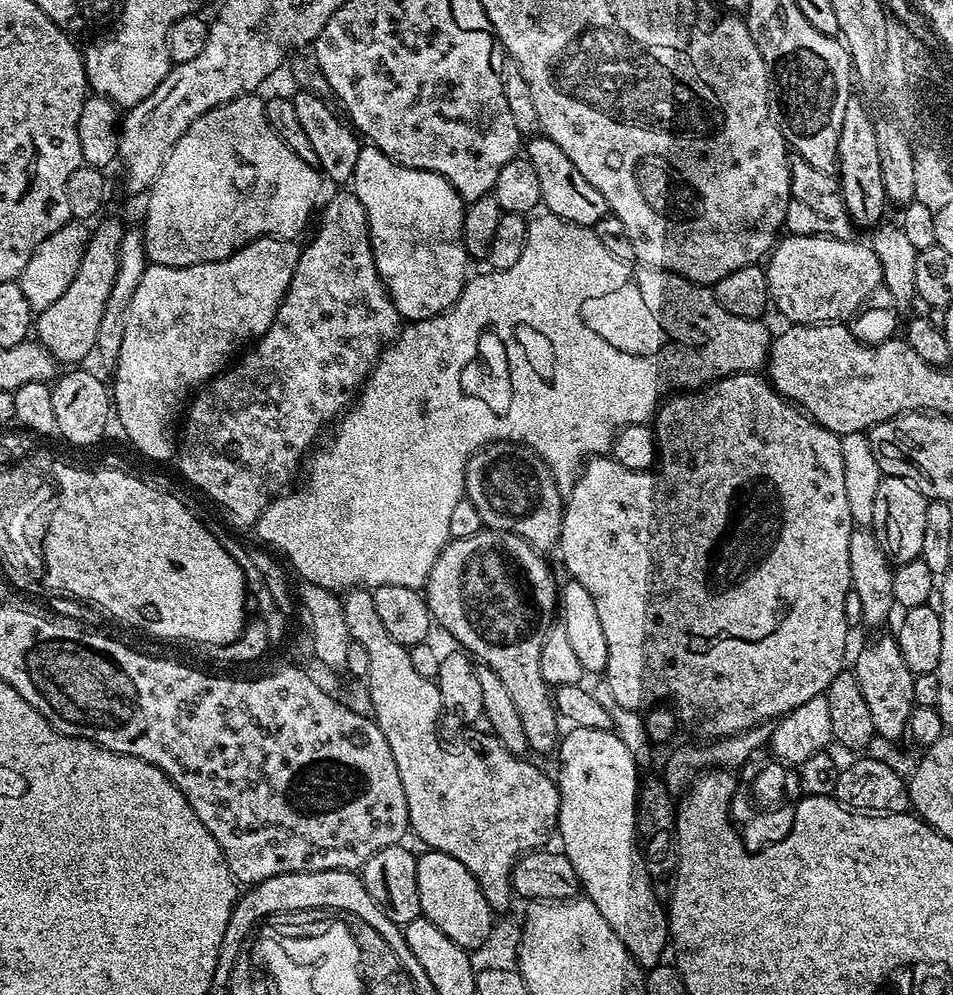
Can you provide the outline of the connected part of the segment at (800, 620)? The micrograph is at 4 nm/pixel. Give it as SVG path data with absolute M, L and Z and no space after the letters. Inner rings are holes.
M736 372L732 376L721 376L719 380L714 380L699 390L688 390L683 394L676 394L665 399L654 417L654 431L658 449L658 467L655 470L635 472L622 466L608 454L591 457L580 469L580 476L572 491L567 493L564 517L560 520L558 553L560 552L561 558L564 559L567 575L573 580L582 582L590 598L594 598L594 607L598 609L598 619L602 622L602 634L606 634L606 650L608 651L606 679L619 707L624 710L636 710L632 708L644 708L655 700L668 700L669 697L674 700L677 696L684 696L688 688L696 688L696 692L704 692L704 696L712 696L712 688L716 688L716 692L728 692L728 688L748 688L748 696L752 696L752 688L756 688L756 696L768 696L768 692L796 692L796 700L800 700L800 692L808 692L808 684L812 684L812 692L816 695L827 693L832 679L845 667L844 651L848 648L848 635L850 635L846 622L846 594L852 587L850 538L854 535L854 525L850 514L850 498L846 498L846 470L842 466L840 437L823 428L811 416L797 408L792 401L784 399L763 375L756 372Z

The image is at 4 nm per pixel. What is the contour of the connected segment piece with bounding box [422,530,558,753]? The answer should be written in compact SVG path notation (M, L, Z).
M481 530L478 534L470 534L470 538L449 539L444 549L438 554L438 558L428 575L428 582L422 589L424 599L428 602L428 609L432 612L433 621L439 627L441 624L461 644L457 645L467 655L475 658L479 663L490 666L490 670L494 670L494 674L498 674L498 678L502 678L502 682L506 685L506 691L509 692L511 700L514 701L514 707L518 710L518 714L522 718L522 730L526 730L528 747L533 753L535 751L548 752L551 748L553 751L558 744L558 732L556 736L556 720L558 721L556 705L553 703L553 697L550 695L550 685L544 681L542 678L542 669L538 667L538 658L542 658L544 639L546 638L546 634L552 629L554 617L558 612L558 580L556 584L556 580L552 577L552 572L548 569L548 564L544 559L545 557L541 553L537 552L532 545L525 542L523 536L515 536L513 532Z

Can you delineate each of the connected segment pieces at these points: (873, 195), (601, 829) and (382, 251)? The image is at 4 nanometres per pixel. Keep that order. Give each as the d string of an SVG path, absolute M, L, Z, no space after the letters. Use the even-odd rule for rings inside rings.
M854 94L846 102L846 114L842 117L840 154L838 157L838 183L840 193L846 202L846 210L852 216L855 227L872 230L881 223L880 215L888 200L883 186L882 166L878 162L878 138L873 113L868 113L869 105L859 95Z
M578 727L569 731L558 744L558 836L560 832L564 857L574 866L586 899L598 906L637 964L650 969L661 963L670 937L668 917L648 877L636 834L638 767L615 731Z
M364 146L358 154L358 162L354 162L350 190L366 210L376 273L401 317L405 321L415 322L448 311L462 294L470 265L469 254L464 248L466 201L454 190L450 181L430 170L393 164L382 149Z

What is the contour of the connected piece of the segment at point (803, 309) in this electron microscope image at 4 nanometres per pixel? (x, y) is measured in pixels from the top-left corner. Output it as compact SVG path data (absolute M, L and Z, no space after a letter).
M785 235L785 240L775 245L771 249L770 255L766 260L766 271L768 274L768 295L774 308L777 308L782 315L792 324L827 324L829 322L844 322L849 318L855 317L869 303L870 297L877 289L881 287L884 275L882 274L882 266L878 262L878 254L874 254L874 250L867 244L856 244L855 239L837 240L834 236L794 236Z

